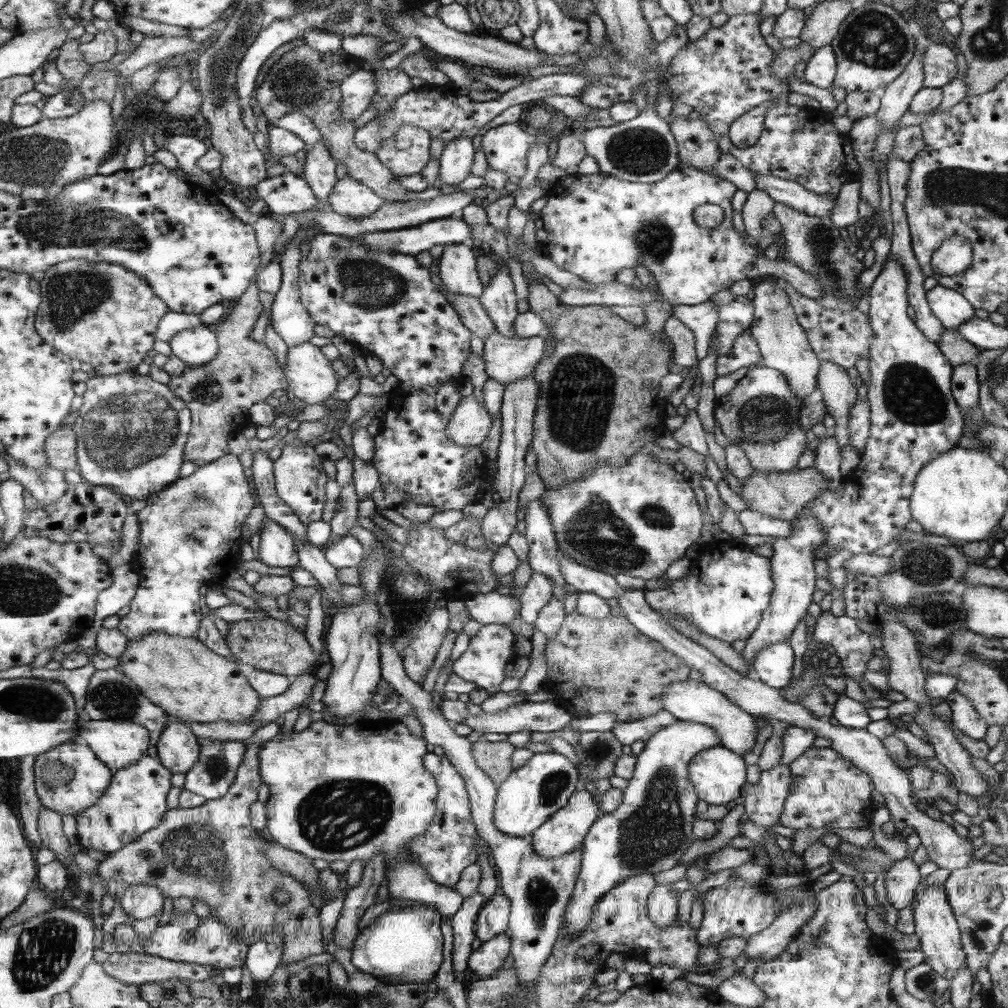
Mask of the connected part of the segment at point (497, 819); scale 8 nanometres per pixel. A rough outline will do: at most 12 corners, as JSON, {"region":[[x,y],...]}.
{"region":[[536,753],[499,785],[493,821],[530,838],[568,804],[578,770]]}

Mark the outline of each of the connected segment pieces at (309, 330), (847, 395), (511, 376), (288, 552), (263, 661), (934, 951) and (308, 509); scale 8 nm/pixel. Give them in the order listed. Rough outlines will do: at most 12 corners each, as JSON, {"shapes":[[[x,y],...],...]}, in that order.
{"shapes":[[[302,224],[280,256],[272,327],[289,348],[308,342],[314,322],[301,303],[301,245],[320,228]],[[823,359],[817,383],[834,436],[850,442],[849,414],[857,388],[846,369]],[[484,337],[489,378],[506,386],[530,376],[546,338]],[[266,517],[260,561],[268,567],[299,566],[287,527]],[[271,617],[230,623],[240,664],[291,679],[315,670],[303,632]],[[943,885],[912,905],[925,963],[950,981],[965,966]],[[285,444],[273,461],[277,495],[305,524],[322,518],[324,456]]]}

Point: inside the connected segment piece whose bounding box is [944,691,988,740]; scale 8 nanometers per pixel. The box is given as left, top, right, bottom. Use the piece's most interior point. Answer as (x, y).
(965, 717)

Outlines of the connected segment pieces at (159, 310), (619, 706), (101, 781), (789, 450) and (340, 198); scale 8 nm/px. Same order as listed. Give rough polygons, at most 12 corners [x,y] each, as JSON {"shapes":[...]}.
{"shapes":[[[45,270],[40,338],[100,376],[136,368],[172,311],[144,277]],[[566,614],[543,688],[574,717],[663,709],[690,665],[620,616]],[[73,740],[40,754],[35,789],[45,808],[76,815],[114,771]],[[760,364],[713,415],[754,470],[789,472],[806,450],[803,405]],[[347,174],[332,187],[330,210],[364,219],[384,198]]]}

